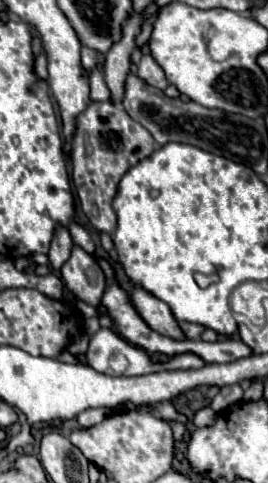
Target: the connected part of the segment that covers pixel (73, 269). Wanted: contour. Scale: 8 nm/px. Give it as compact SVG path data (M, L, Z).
M74 246L72 256L62 266L60 274L62 274L62 280L64 280L66 288L78 300L82 300L90 306L98 306L98 302L104 294L104 288L106 288L106 280L104 280L102 268L96 264L92 254Z

